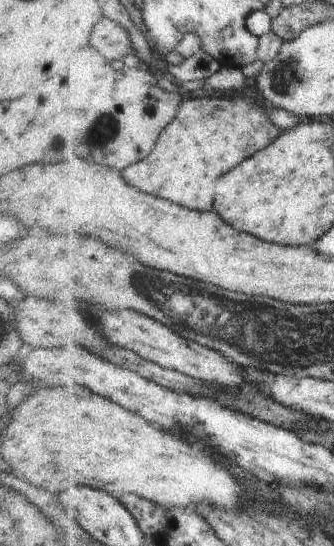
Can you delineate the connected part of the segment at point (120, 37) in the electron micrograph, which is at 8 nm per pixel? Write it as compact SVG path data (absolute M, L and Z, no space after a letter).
M104 16L94 27L90 45L111 62L117 59L123 61L129 53L133 52L127 27L107 16Z

